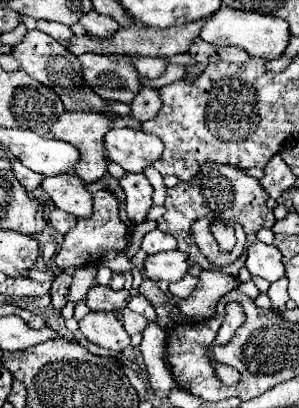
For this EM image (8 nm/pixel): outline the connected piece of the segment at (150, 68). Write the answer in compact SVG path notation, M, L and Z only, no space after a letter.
M132 58L140 76L146 78L160 78L166 72L168 60L166 58Z

